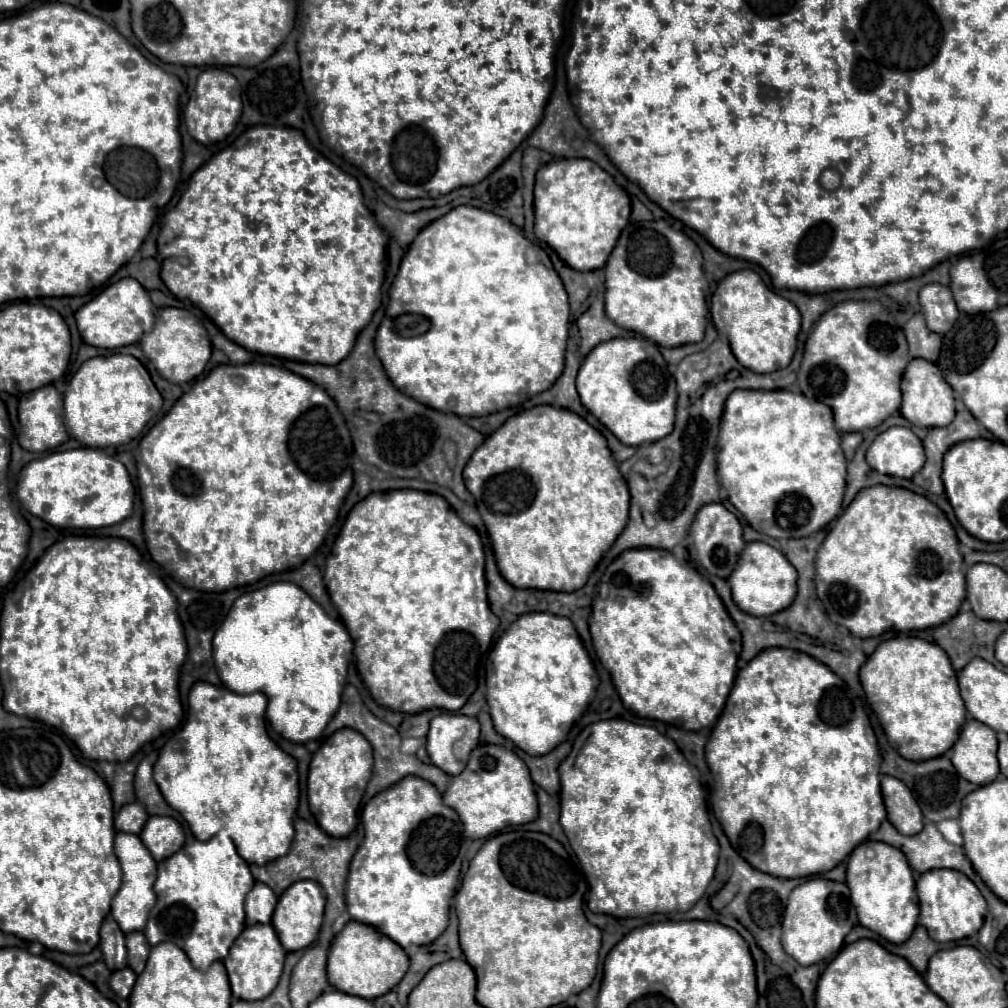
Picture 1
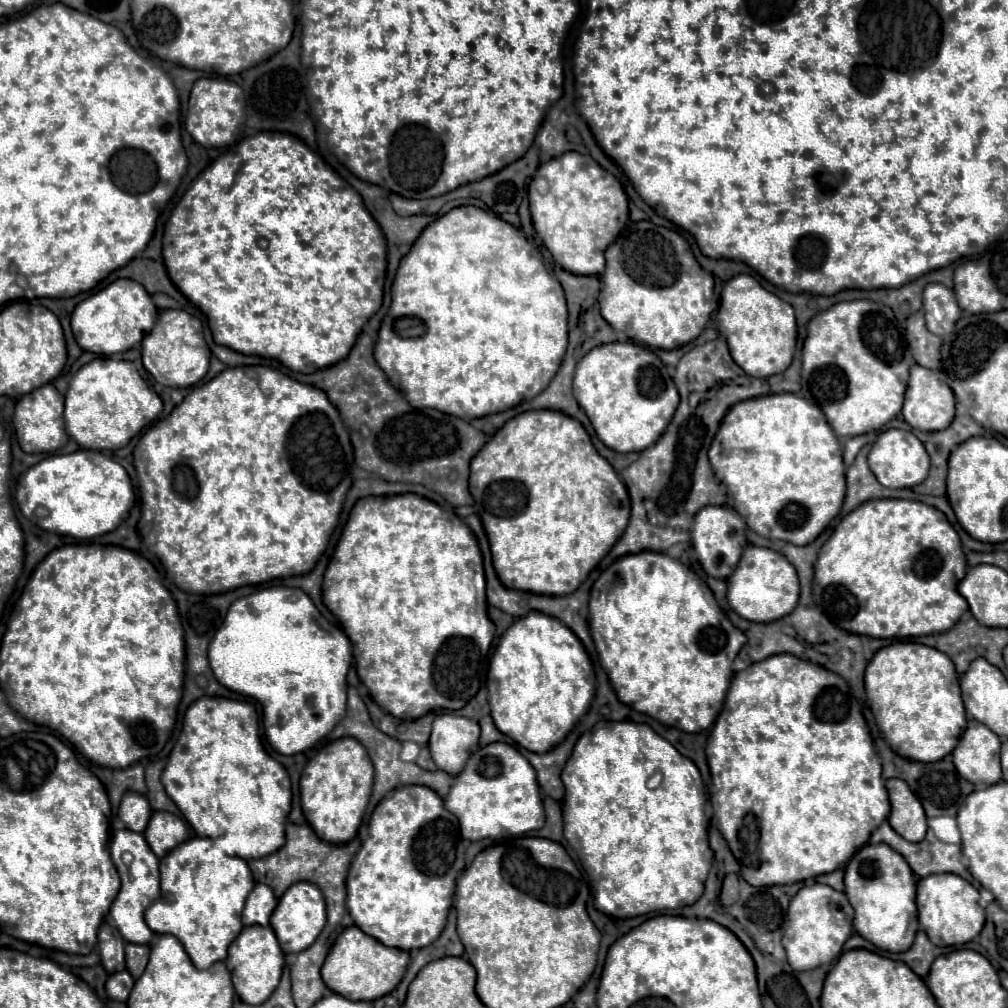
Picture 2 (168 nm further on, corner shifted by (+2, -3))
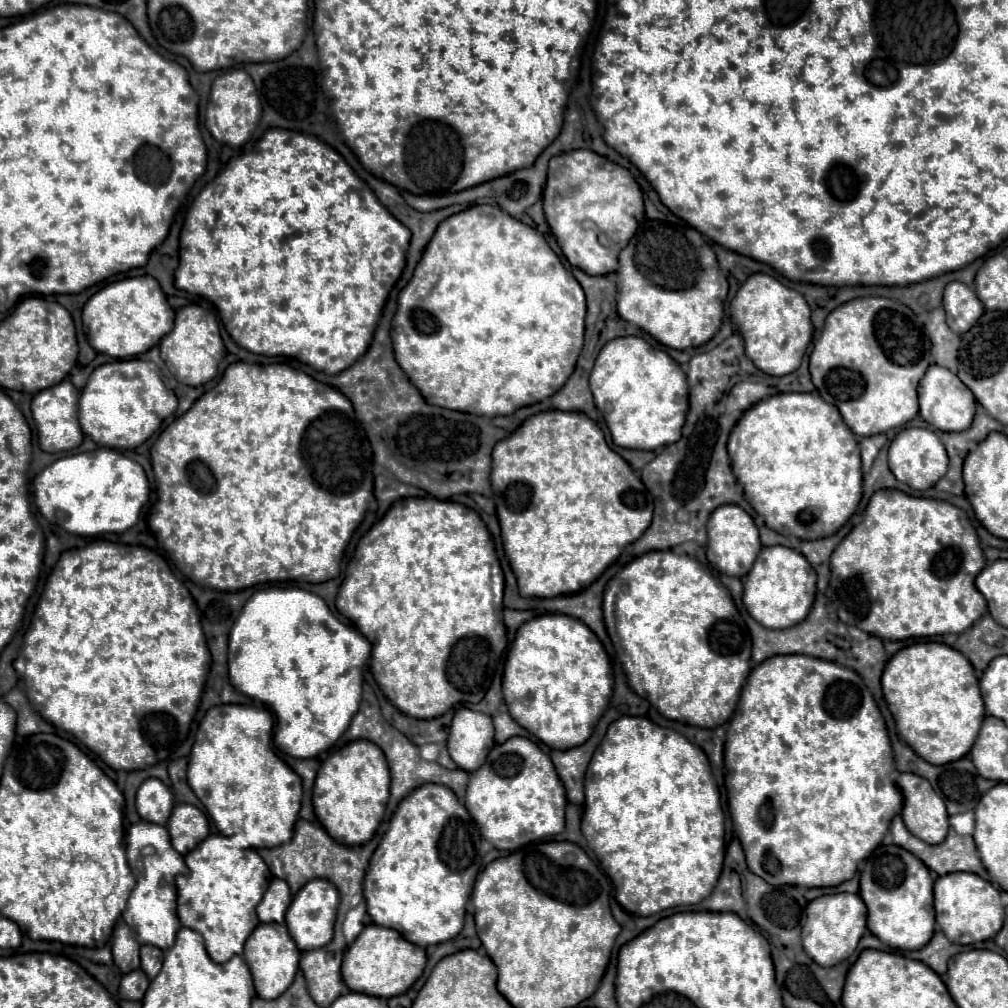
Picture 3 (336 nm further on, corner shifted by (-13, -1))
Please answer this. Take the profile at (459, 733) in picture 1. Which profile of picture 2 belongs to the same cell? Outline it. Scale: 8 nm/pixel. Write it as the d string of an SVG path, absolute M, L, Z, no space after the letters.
M438 714L432 724L430 754L436 766L448 774L460 774L470 754L478 748L480 726L476 720Z

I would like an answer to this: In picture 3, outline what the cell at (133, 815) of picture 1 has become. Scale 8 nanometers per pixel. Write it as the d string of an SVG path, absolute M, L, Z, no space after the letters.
M157 778L145 780L137 790L137 812L143 820L153 824L167 824L173 810L173 794L171 790Z

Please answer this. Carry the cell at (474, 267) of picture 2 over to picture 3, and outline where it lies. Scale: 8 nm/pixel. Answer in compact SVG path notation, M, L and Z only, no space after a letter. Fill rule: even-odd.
M483 204L483 206L473 206L467 208L459 214L453 214L445 218L431 242L427 244L423 258L419 260L413 278L409 284L399 292L397 298L397 312L393 318L393 328L391 328L391 340L393 340L393 350L395 350L395 360L403 368L403 372L409 376L409 380L423 392L423 398L429 404L447 408L447 410L459 410L459 412L471 412L475 416L507 416L513 414L521 406L535 404L543 398L553 396L571 376L577 356L583 348L583 320L585 320L585 294L579 282L565 270L561 264L559 256L551 250L543 234L539 234L535 228L511 218L507 212L503 212L499 206ZM401 338L407 342L407 346L399 346Z

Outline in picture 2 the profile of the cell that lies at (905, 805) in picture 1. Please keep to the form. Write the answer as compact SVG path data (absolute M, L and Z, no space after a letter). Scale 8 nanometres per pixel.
M900 778L886 780L892 812L888 816L890 826L908 842L922 842L926 836L926 814L920 800L910 786Z

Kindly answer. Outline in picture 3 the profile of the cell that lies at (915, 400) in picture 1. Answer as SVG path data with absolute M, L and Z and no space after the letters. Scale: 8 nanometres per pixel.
M933 364L919 382L919 408L921 418L933 428L943 432L963 432L971 426L971 420L975 416L975 398L971 390L953 372Z

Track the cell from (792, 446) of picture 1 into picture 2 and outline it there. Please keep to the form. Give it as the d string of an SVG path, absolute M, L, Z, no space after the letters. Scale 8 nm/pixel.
M770 394L734 404L724 416L708 456L718 482L734 502L732 508L760 536L806 546L818 538L842 508L846 494L846 466L842 462L840 442L822 410L796 394Z

